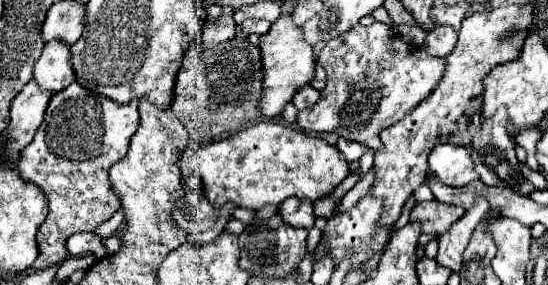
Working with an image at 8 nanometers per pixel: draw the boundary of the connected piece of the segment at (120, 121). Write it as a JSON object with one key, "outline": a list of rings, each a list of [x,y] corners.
{"outline":[[[73,82],[63,92],[55,94],[45,112],[45,120],[39,126],[33,142],[23,148],[19,158],[19,172],[25,180],[43,188],[49,200],[49,214],[39,228],[39,256],[33,268],[49,268],[69,256],[65,242],[71,234],[89,230],[93,232],[99,224],[109,220],[119,210],[119,196],[115,196],[109,180],[109,168],[127,154],[131,136],[139,128],[139,100],[131,100],[131,104],[115,104],[115,100],[107,100],[105,96],[95,96],[91,90]]]}

